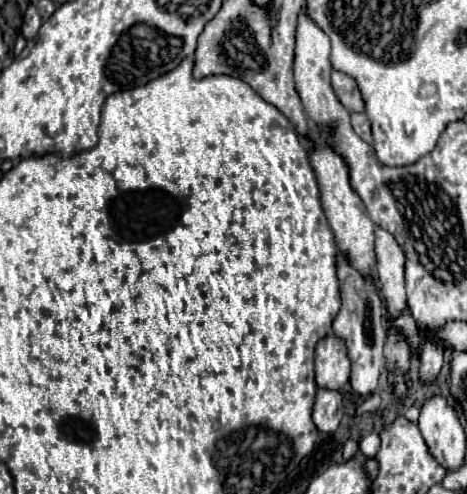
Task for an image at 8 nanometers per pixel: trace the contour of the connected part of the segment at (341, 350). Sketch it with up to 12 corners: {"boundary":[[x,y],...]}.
{"boundary":[[342,340],[316,346],[316,386],[340,390],[350,376]]}

